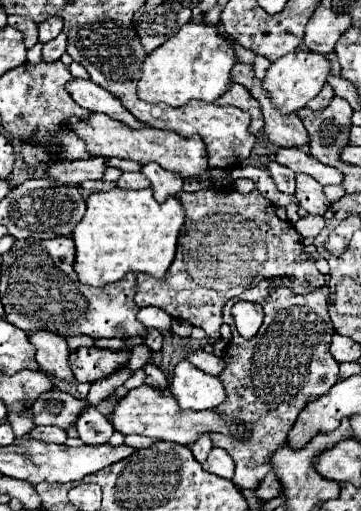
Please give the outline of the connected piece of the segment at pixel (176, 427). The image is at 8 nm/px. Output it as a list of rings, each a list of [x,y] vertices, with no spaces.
[[[146,384],[130,390],[124,398],[120,398],[110,414],[110,420],[112,420],[114,430],[122,432],[124,436],[140,434],[140,436],[168,440],[168,442],[186,444],[186,446],[190,446],[190,442],[194,442],[198,438],[198,434],[202,434],[202,432],[222,432],[222,434],[242,434],[244,432],[244,428],[230,416],[224,418],[224,416],[216,414],[214,410],[200,410],[200,412],[182,410],[174,402],[174,396],[170,394],[170,390],[166,390],[166,394],[158,394],[158,390],[154,390]]]

